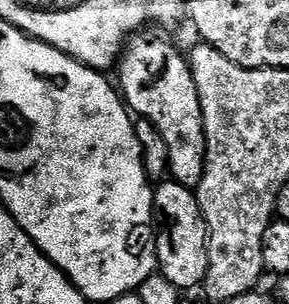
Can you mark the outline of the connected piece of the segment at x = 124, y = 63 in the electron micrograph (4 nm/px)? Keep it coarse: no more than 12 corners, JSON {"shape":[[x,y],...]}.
{"shape":[[159,30],[128,39],[117,88],[196,189],[205,126],[188,57]]}

